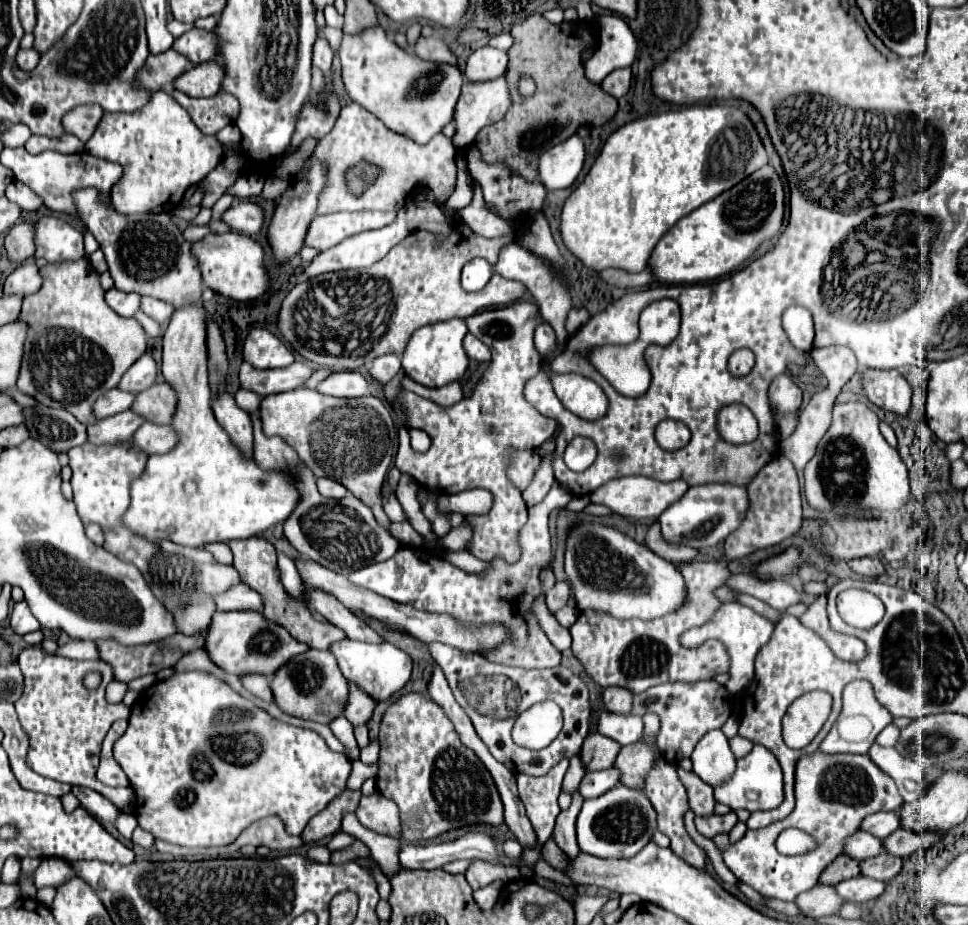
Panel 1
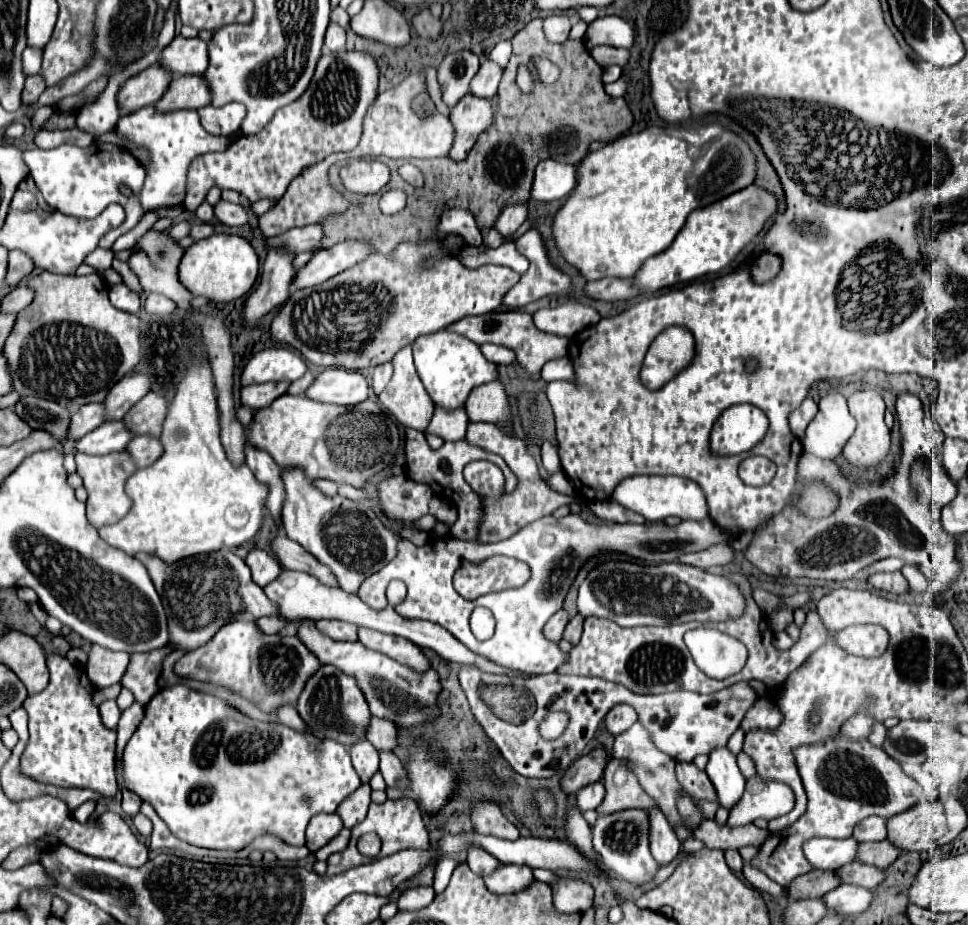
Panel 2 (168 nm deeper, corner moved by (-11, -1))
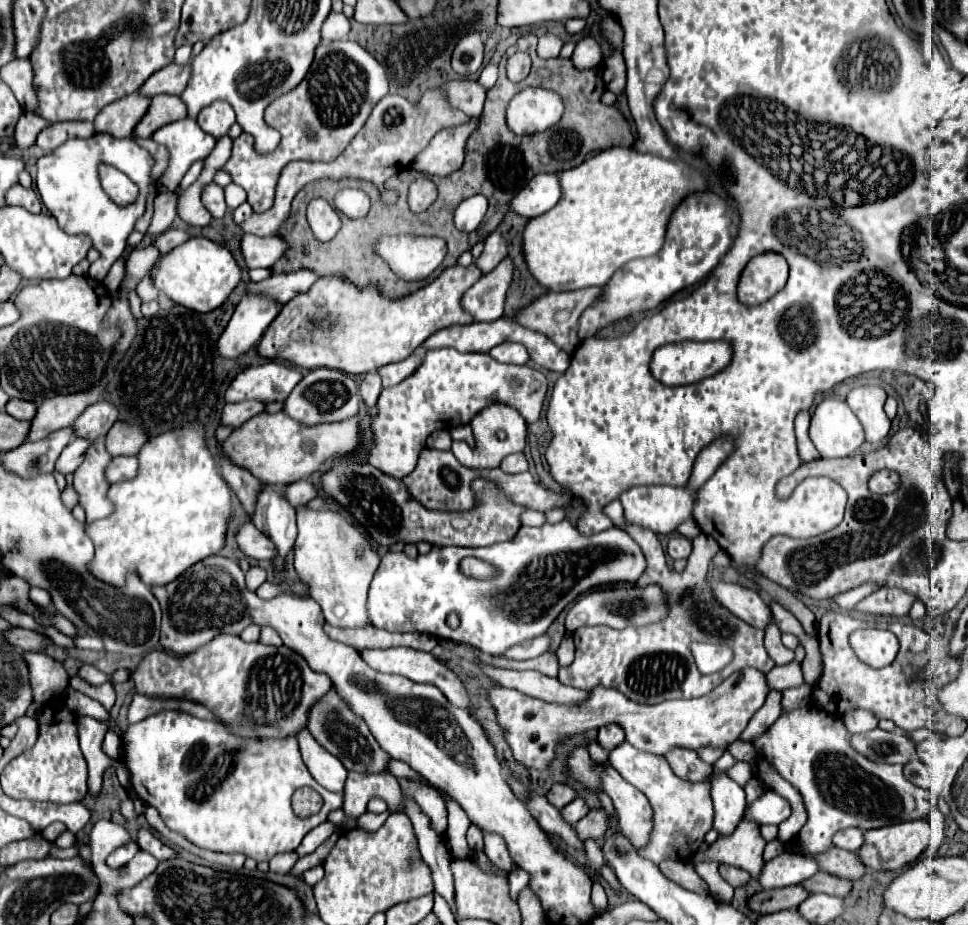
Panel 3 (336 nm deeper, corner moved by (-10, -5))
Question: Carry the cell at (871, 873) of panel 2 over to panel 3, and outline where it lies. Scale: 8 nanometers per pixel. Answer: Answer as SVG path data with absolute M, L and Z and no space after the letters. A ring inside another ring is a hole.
M817 872L809 880L805 880L803 886L811 894L825 892L825 894L831 894L831 896L847 896L849 888L853 888L853 882L845 880L845 878L839 878L839 876L833 876L829 872Z

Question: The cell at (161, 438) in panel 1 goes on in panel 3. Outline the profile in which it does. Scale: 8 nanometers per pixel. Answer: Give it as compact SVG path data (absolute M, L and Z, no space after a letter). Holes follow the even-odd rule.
M115 456L105 472L107 480L113 482L121 482L121 480L131 480L133 476L137 476L137 456Z

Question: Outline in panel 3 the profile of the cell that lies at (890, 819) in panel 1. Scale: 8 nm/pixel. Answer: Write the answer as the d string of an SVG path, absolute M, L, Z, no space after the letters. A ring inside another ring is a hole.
M845 828L845 830L835 834L833 846L857 852L861 848L861 842L865 842L863 836L865 836L865 830L861 830L861 828Z

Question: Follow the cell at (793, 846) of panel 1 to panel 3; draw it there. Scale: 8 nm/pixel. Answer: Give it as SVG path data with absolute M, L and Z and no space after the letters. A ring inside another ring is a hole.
M783 852L777 858L769 860L763 866L759 884L765 890L771 888L781 888L781 886L793 886L793 884L801 884L805 882L809 876L813 876L819 868L817 860L811 856L797 856L797 854L789 854Z

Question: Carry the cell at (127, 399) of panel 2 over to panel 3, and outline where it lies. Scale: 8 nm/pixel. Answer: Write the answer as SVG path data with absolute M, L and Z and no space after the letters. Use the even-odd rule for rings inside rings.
M101 400L97 404L91 404L75 420L75 432L77 436L89 438L89 440L105 438L105 434L117 420L119 420L119 408L107 400Z

